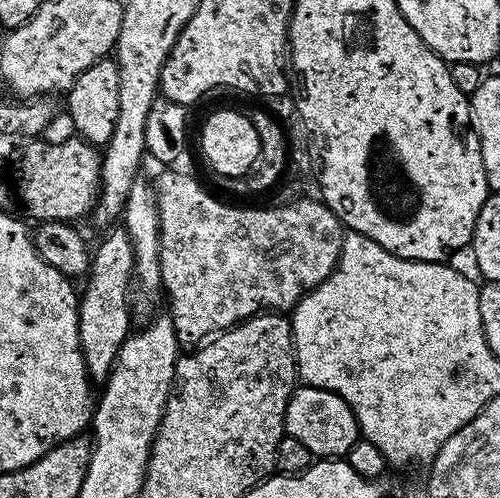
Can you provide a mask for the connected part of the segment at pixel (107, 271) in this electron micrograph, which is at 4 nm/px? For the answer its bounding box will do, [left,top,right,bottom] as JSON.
[77,227,134,386]

